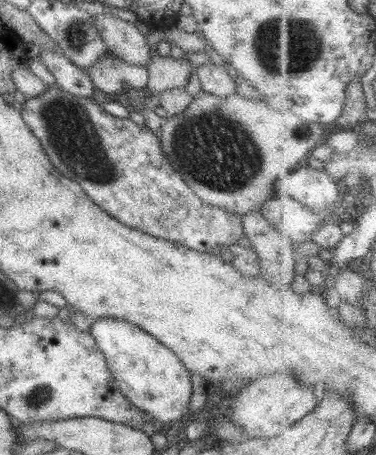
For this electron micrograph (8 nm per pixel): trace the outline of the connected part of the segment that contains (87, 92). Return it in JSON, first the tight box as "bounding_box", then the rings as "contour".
{"bounding_box":[39,50,101,100],"contour":[[[44,50],[39,57],[56,78],[55,86],[77,97],[101,100],[89,73],[73,65],[63,53]]]}

